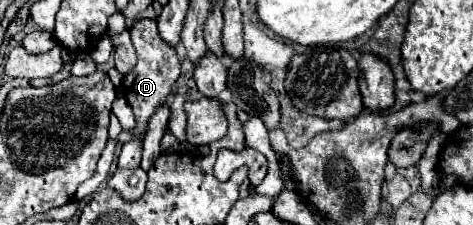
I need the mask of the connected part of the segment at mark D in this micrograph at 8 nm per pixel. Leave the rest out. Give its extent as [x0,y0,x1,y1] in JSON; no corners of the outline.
[118,19,180,141]

